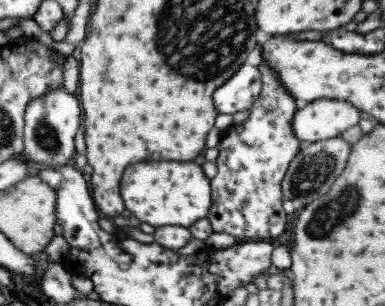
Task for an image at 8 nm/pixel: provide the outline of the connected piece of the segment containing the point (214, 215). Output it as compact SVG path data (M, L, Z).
M261 59L257 69L260 73L261 87L249 115L239 124L231 124L221 132L216 145L216 175L211 178L211 207L207 219L211 221L212 231L223 231L236 238L251 237L261 241L274 241L283 233L285 212L282 208L280 183L289 167L290 161L303 145L293 133L292 117L295 101L288 91L277 81L275 72Z

